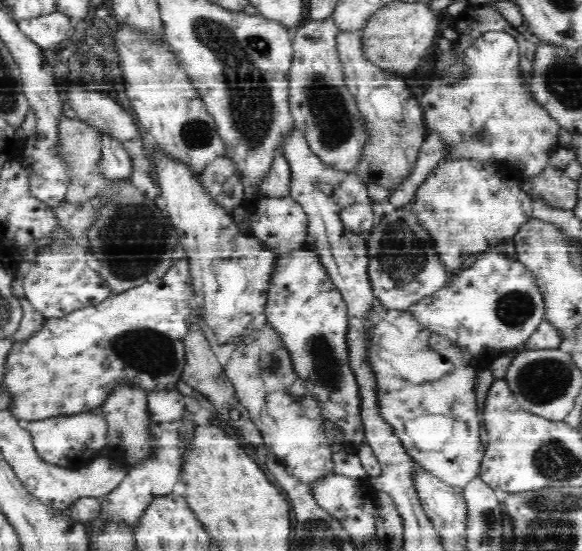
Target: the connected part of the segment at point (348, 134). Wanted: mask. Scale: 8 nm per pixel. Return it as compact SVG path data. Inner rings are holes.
M332 18L312 20L299 27L292 34L294 49L294 65L292 65L289 92L291 98L292 116L295 118L297 131L302 132L311 147L311 150L324 163L342 171L352 172L356 161L360 159L360 149L364 147L364 122L356 108L356 103L344 85L344 75L338 56L337 37L339 35Z

